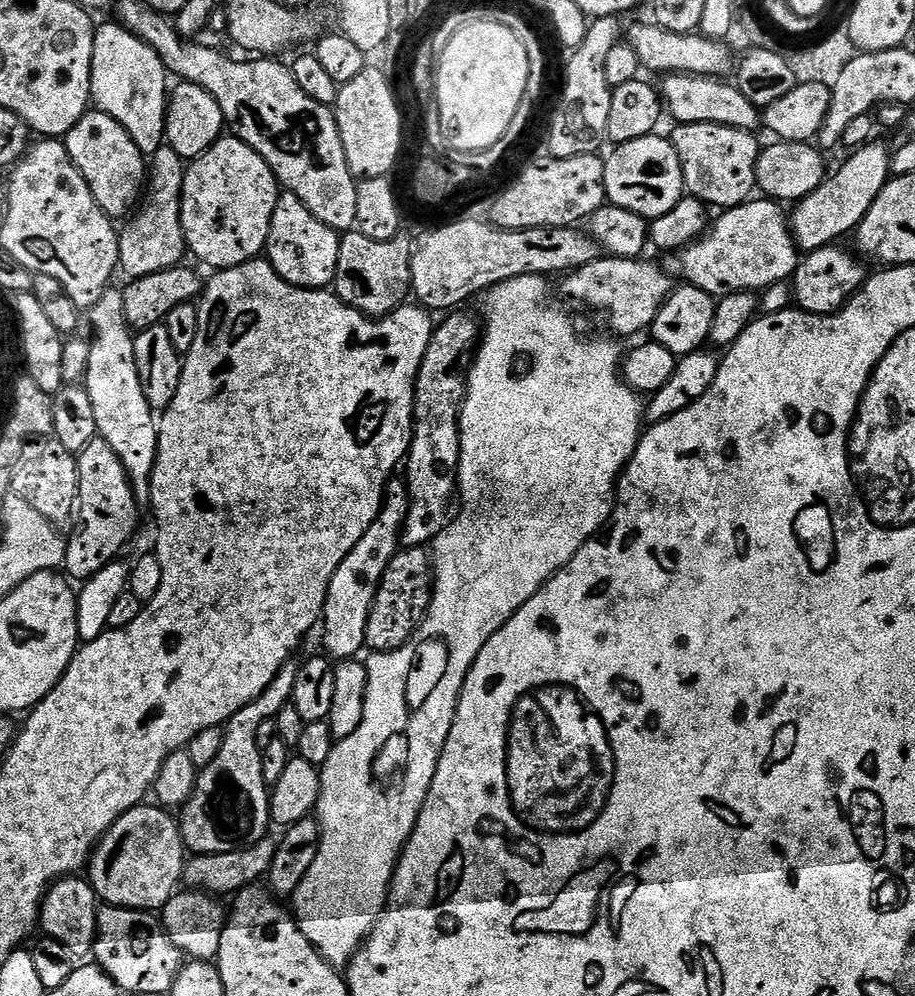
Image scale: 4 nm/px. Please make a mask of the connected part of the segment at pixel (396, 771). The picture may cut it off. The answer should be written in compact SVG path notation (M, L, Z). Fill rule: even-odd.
M519 276L518 278L510 278L506 282L501 284L495 284L493 288L488 289L487 292L483 293L482 301L484 300L484 316L482 315L483 328L482 328L482 339L476 350L476 359L472 362L472 368L468 371L468 389L464 395L464 405L460 411L460 465L458 466L458 478L456 479L458 485L458 500L464 503L464 509L459 512L458 515L449 523L448 527L445 528L444 533L440 535L434 542L434 587L432 589L432 601L428 607L428 612L424 616L424 621L418 626L418 630L412 635L412 638L405 642L401 648L394 650L393 652L372 652L369 657L367 657L366 663L368 666L368 685L366 686L366 714L362 714L362 726L358 726L358 730L354 730L354 734L350 734L350 738L345 740L337 740L332 745L332 753L330 758L326 758L326 762L320 768L320 802L318 805L318 819L320 821L320 849L318 850L318 858L314 858L314 866L310 866L310 870L306 874L306 878L302 878L302 886L298 886L296 895L294 897L294 903L296 903L296 908L294 907L294 915L299 921L300 929L302 934L306 934L306 938L311 942L313 946L320 951L320 956L328 964L331 964L333 968L337 970L347 969L352 963L352 957L364 947L364 941L368 939L376 929L376 924L380 921L380 916L384 913L384 909L388 906L388 890L392 883L392 876L396 872L396 866L400 863L400 855L404 853L404 848L408 845L408 839L412 836L412 831L414 826L418 822L418 814L422 810L422 806L426 802L426 794L430 790L430 786L434 782L434 774L436 773L436 767L440 761L440 755L442 750L446 746L446 738L450 734L450 726L454 722L454 714L456 713L456 707L460 701L460 691L462 686L466 682L468 677L468 671L474 666L474 662L478 658L478 654L482 650L482 646L486 646L486 642L490 642L490 638L500 629L501 626L508 621L510 617L515 614L520 607L526 603L530 598L534 598L534 594L540 591L544 587L547 580L551 580L557 572L562 571L568 563L574 558L574 554L578 554L578 550L582 550L582 546L587 540L593 539L597 535L596 532L600 527L603 529L605 525L609 523L612 519L612 514L616 506L616 489L620 483L620 473L624 471L624 467L630 462L630 458L634 454L634 450L638 446L642 435L642 429L646 424L646 404L642 399L641 393L636 392L631 388L629 384L624 383L621 373L618 369L622 364L622 351L615 344L617 341L615 339L607 340L604 336L596 336L592 340L592 336L588 332L584 332L584 328L580 324L576 324L576 320L568 312L563 312L554 301L548 297L548 284L549 281L543 276ZM519 356L529 356L532 359L532 369L529 372L524 372L520 377L516 377L516 359Z

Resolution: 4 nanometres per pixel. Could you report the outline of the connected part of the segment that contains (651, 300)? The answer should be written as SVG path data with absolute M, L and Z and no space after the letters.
M609 254L582 266L576 272L563 277L564 292L580 304L589 304L596 312L608 319L608 324L617 332L615 335L632 336L635 332L651 329L658 310L674 291L672 276L664 268L651 264L647 258L624 259Z

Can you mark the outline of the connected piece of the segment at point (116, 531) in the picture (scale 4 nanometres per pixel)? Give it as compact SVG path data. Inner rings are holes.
M98 435L94 437L90 446L86 446L86 450L76 456L76 465L80 483L79 523L67 537L64 568L73 581L86 582L98 574L98 570L117 559L121 555L120 551L131 542L141 509L136 503L136 495L132 493L128 471L122 462L118 462L118 454L110 450L110 442Z

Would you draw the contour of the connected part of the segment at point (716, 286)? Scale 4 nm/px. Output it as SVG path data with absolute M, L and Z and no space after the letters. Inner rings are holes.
M753 198L746 204L740 204L736 208L730 208L719 213L711 225L710 231L694 244L688 245L679 253L680 268L689 285L698 290L706 290L714 298L763 290L783 280L791 281L796 274L802 253L796 246L796 240L792 237L790 216L777 201L769 198Z

